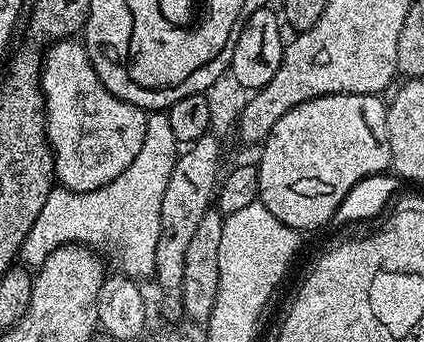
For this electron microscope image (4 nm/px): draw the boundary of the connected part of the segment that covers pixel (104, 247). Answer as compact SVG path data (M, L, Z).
M148 112L145 143L141 143L141 151L137 151L133 163L117 179L105 183L105 187L97 187L97 191L74 193L62 187L52 189L45 207L41 207L41 215L37 215L37 223L33 223L25 239L22 260L28 266L38 267L57 247L85 245L108 262L111 260L125 277L154 278L157 239L161 235L161 199L165 199L165 186L180 152L179 140L173 135L166 112Z

